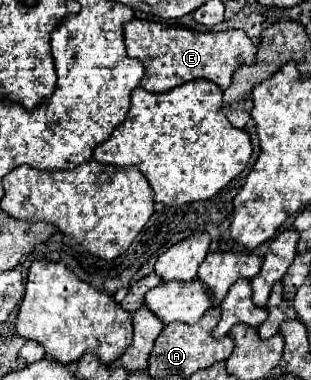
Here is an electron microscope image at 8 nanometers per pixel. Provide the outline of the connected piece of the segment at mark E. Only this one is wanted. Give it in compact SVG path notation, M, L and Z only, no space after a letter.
M131 19L123 25L123 37L129 57L139 59L147 67L147 73L141 79L141 87L149 93L165 93L193 79L207 79L221 89L227 89L233 71L241 65L251 65L257 53L257 47L241 29L221 33L197 33L185 27Z

